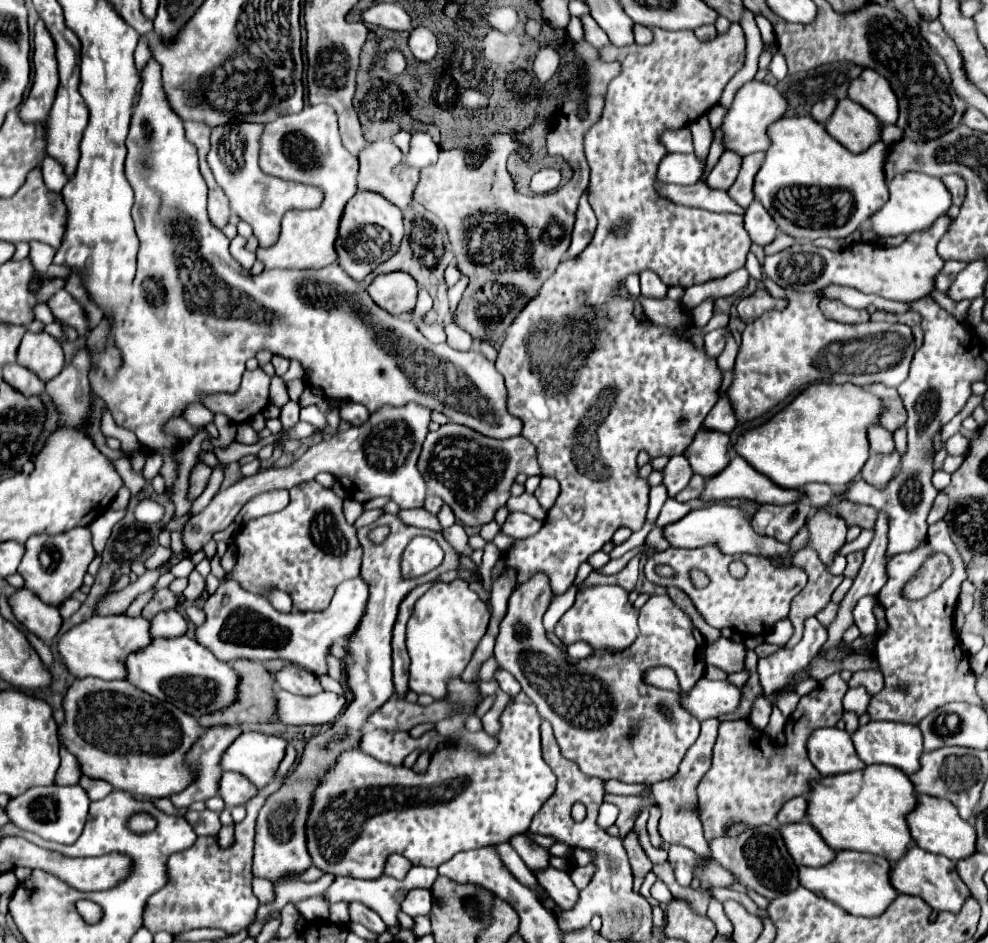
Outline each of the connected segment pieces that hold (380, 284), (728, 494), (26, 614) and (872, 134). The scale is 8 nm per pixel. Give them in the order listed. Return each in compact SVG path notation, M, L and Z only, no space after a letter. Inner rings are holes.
M390 272L378 276L370 284L368 294L380 308L388 310L390 314L404 314L416 306L418 284L406 272Z
M742 456L730 460L730 464L708 480L702 500L724 500L724 498L748 498L758 504L792 504L782 500L800 502L800 490L788 490L776 486L768 476L756 472Z
M28 588L18 590L14 596L8 598L14 616L40 640L46 644L52 644L56 638L62 618L58 614L58 608L52 608L44 604L36 594L32 594Z
M846 98L838 102L838 108L826 122L826 130L850 152L858 154L880 140L882 124L864 106Z

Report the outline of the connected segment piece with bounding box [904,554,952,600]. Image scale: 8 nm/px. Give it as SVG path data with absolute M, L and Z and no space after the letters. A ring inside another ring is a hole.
M936 554L936 556L930 556L922 570L918 572L918 576L906 586L906 596L912 598L912 600L918 600L926 594L930 594L932 590L936 590L952 572L952 566L950 566L950 560L948 556L944 554Z

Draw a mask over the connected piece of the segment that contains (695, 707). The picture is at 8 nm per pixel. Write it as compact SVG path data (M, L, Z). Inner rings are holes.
M702 678L682 700L682 706L692 712L698 720L716 718L720 714L734 712L740 706L742 688L732 686L732 682L712 682Z

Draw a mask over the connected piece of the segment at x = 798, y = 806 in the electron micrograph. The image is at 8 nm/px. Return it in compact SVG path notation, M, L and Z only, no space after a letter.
M798 796L798 798L792 798L790 802L786 802L782 806L782 810L778 812L776 820L780 824L788 824L788 822L802 822L806 818L806 796Z

